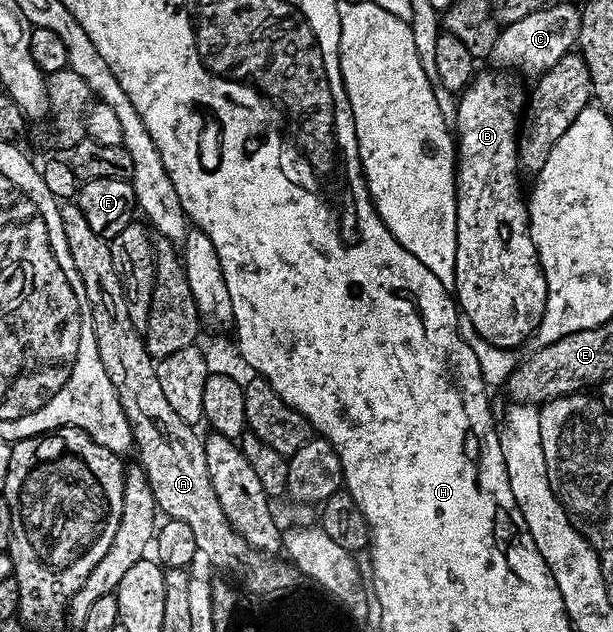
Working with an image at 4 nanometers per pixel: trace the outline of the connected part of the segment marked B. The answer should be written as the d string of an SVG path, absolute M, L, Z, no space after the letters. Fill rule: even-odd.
M478 73L457 98L455 143L458 247L455 253L455 301L460 313L471 318L475 332L483 340L499 348L511 349L524 347L546 317L547 280L537 255L535 240L529 231L527 194L521 191L523 174L517 160L519 118L513 115L509 86L501 75L504 73L493 73L497 74Z

